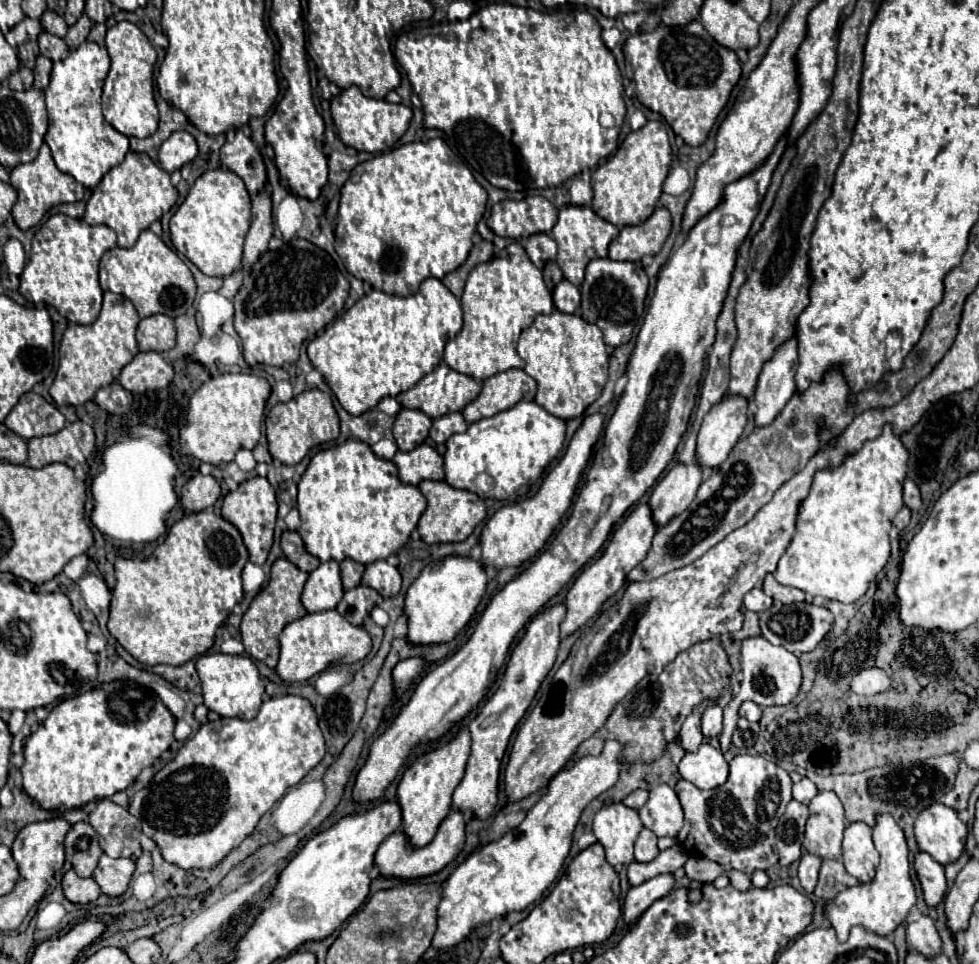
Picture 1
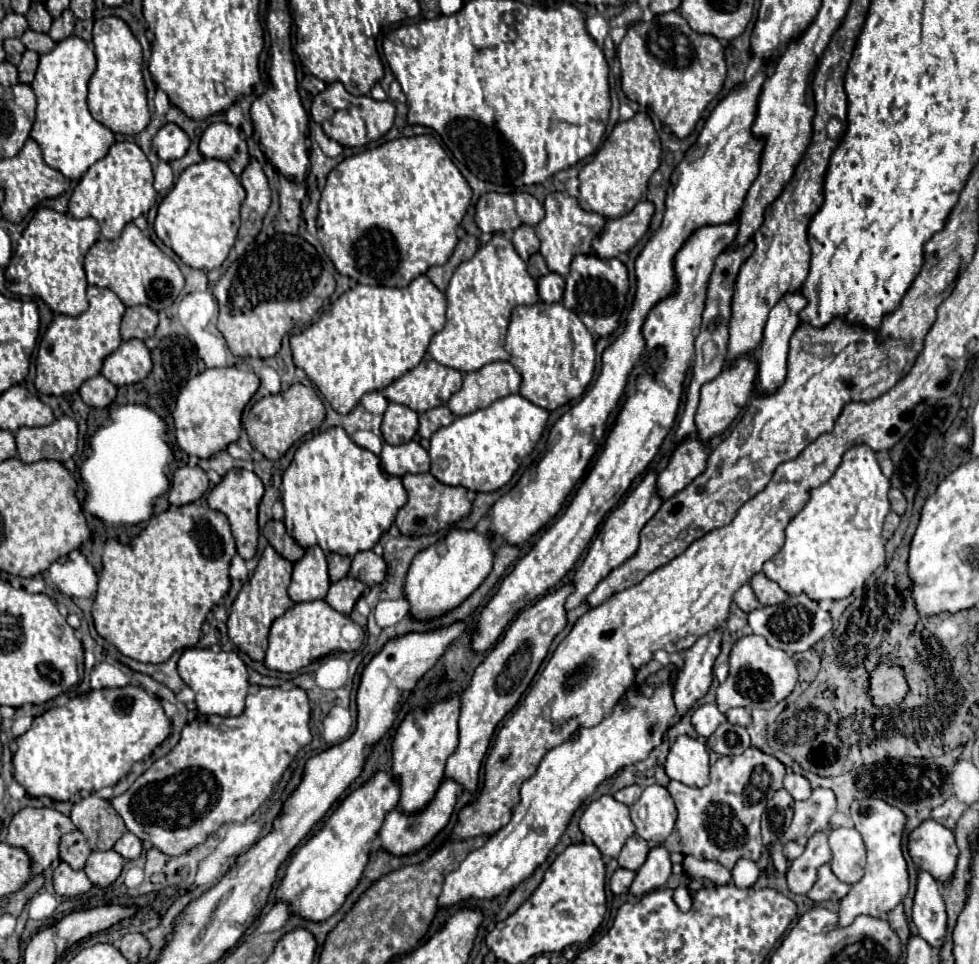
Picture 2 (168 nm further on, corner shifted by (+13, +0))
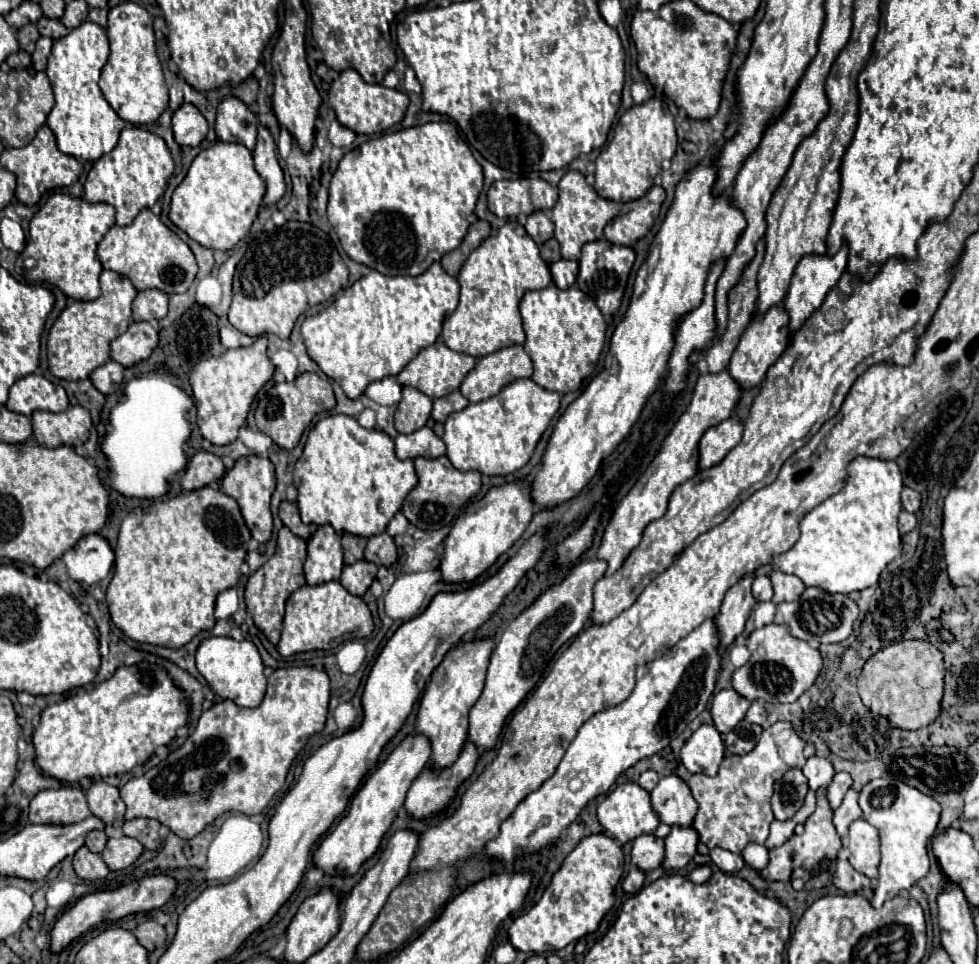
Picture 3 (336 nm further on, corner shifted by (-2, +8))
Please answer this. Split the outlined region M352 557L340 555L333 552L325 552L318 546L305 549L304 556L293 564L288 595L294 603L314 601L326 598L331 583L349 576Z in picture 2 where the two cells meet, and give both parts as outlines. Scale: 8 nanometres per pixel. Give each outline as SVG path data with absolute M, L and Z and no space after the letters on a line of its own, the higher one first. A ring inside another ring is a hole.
M318 546L308 547L305 549L304 556L293 564L288 595L294 603L314 601L315 599L324 600L330 584L326 552Z
M327 552L326 559L331 583L336 583L336 581L340 581L340 579L349 576L352 557Z

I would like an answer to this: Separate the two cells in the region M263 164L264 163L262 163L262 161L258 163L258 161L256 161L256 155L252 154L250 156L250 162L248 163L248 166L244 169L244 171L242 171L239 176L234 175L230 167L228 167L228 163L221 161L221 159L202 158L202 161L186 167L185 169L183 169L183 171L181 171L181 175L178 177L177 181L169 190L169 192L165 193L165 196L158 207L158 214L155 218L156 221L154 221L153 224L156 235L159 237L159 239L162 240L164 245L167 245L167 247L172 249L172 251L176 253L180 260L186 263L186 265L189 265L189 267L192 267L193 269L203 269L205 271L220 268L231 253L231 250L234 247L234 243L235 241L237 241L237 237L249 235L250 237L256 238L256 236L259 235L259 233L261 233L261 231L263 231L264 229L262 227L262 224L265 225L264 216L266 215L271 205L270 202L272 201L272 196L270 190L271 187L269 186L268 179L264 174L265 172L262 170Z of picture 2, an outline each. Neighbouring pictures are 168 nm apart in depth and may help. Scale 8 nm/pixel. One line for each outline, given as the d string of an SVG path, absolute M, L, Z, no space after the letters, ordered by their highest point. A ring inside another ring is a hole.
M256 155L250 156L248 166L239 175L240 183L244 186L246 196L241 206L241 226L239 237L249 235L256 238L263 231L266 215L272 201L268 179L263 168L262 161L256 161Z
M205 159L181 171L181 175L169 192L165 193L154 221L154 231L164 245L167 245L180 260L193 269L205 271L220 268L231 253L241 226L241 206L246 191L240 178L232 173L228 163L221 159Z

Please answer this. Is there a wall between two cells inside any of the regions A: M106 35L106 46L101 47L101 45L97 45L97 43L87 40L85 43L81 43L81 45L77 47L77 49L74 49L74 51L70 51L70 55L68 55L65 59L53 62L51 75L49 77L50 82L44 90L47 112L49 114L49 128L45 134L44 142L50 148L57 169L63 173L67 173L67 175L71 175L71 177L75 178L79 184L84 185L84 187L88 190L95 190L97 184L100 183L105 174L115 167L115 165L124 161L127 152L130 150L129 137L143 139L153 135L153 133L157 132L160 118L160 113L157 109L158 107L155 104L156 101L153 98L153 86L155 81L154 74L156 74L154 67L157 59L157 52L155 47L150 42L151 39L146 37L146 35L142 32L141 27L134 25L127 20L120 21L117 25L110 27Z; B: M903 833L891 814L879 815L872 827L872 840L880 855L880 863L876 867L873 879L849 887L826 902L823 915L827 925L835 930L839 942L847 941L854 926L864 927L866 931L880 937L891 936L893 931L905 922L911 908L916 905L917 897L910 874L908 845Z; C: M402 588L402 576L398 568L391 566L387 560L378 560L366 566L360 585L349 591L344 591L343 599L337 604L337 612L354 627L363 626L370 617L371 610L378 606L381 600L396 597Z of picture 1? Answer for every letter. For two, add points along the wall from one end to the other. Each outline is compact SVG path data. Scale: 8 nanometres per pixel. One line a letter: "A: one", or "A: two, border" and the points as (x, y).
A: two, border (106, 46), (109, 68), (101, 89), (101, 111), (104, 118), (128, 138)
B: one
C: two, border (360, 585), (370, 586), (381, 599)

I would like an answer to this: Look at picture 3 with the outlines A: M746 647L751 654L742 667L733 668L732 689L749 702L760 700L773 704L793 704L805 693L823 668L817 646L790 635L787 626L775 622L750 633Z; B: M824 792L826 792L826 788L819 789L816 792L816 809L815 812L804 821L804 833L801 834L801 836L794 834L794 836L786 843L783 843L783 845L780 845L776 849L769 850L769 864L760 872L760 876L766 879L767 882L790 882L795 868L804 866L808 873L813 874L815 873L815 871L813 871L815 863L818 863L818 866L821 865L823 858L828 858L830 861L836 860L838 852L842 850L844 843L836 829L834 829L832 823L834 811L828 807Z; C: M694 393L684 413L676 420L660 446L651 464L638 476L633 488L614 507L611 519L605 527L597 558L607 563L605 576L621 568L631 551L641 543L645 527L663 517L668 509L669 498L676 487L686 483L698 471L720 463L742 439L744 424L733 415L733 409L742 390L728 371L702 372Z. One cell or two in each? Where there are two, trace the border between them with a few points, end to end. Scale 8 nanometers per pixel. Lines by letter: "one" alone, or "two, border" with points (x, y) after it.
A: one
B: one
C: two, border (733, 415), (710, 426), (700, 437), (697, 445), (698, 458), (696, 468), (698, 470)

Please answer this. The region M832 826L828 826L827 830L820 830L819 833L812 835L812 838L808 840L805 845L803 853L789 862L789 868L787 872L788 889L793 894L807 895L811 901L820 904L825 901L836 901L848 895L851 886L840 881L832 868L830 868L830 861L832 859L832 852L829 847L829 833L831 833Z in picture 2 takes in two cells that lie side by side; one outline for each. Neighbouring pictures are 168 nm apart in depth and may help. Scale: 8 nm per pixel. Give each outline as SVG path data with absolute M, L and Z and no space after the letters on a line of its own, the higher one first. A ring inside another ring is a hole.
M828 826L827 830L820 830L819 833L812 835L803 853L789 862L787 886L793 894L807 895L816 883L820 867L830 863L832 859L829 847L831 828L832 826Z
M829 864L822 865L818 871L818 876L816 883L814 883L812 889L808 891L807 897L811 901L820 904L825 901L836 901L839 902L840 899L848 895L851 886L840 881Z

